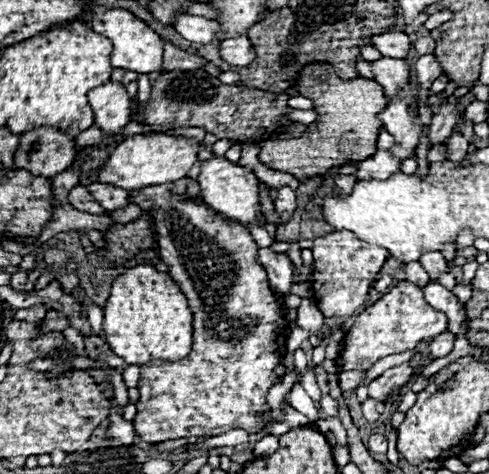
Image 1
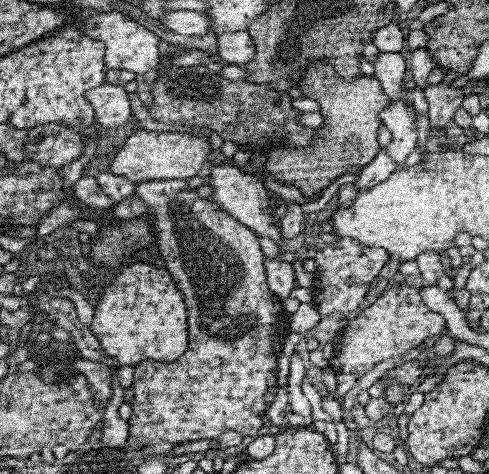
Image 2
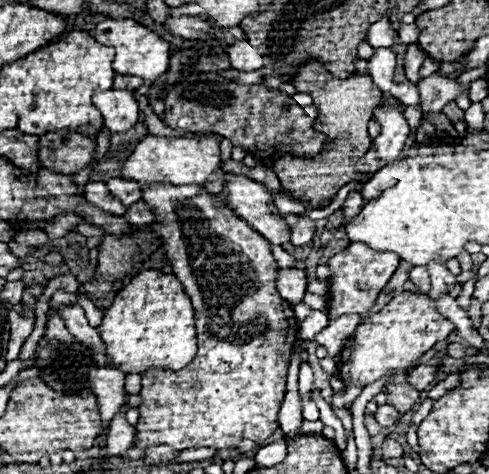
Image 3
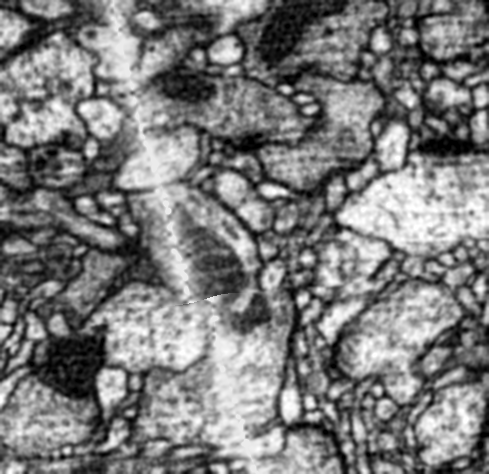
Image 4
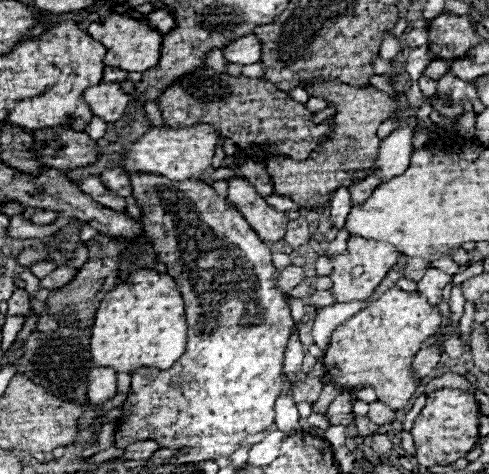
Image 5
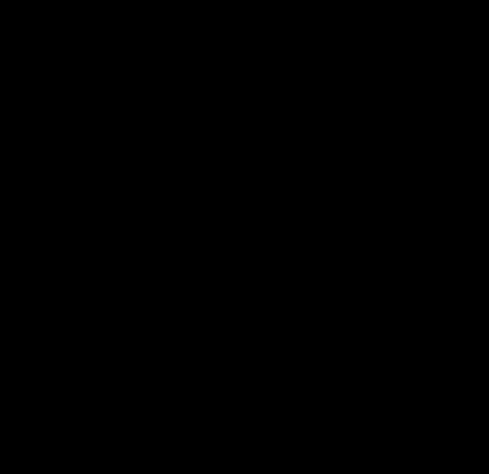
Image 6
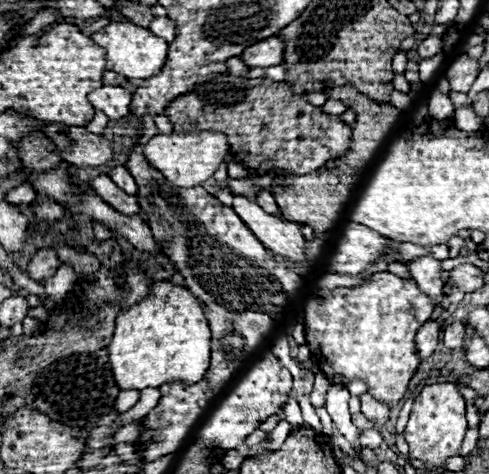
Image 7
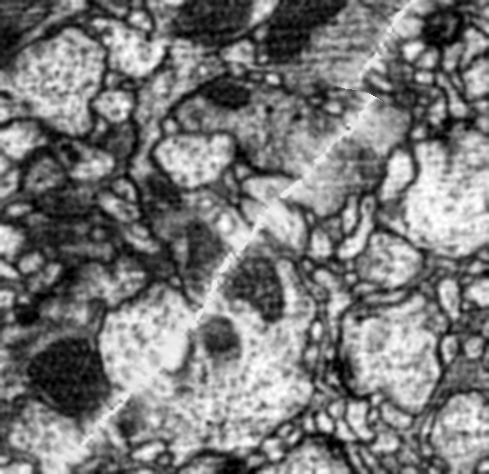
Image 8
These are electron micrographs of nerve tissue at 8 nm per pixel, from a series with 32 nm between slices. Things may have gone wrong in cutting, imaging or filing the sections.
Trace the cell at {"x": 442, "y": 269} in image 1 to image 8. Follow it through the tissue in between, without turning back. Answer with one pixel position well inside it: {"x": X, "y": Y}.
{"x": 448, "y": 290}

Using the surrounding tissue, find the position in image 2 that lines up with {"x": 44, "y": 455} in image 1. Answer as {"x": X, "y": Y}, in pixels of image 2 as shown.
{"x": 47, "y": 452}

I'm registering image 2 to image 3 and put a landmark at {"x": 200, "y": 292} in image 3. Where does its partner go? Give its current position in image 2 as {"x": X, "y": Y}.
{"x": 191, "y": 286}

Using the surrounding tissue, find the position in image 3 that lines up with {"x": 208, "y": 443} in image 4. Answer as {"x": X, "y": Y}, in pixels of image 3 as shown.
{"x": 205, "y": 447}

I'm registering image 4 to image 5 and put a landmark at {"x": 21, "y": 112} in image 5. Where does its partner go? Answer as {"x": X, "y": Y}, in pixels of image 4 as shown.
{"x": 16, "y": 129}

